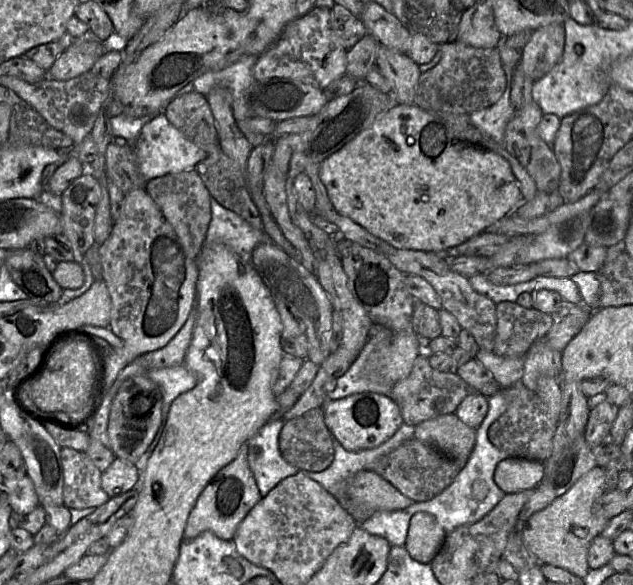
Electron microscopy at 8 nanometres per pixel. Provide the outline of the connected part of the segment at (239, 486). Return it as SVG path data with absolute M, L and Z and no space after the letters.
M244 444L237 457L223 467L204 488L187 520L184 539L190 541L208 531L219 539L231 541L239 524L262 498L249 467L247 444Z

